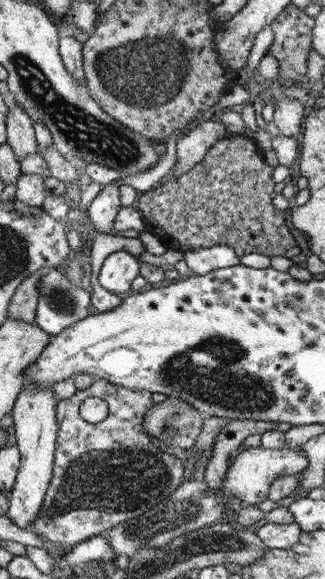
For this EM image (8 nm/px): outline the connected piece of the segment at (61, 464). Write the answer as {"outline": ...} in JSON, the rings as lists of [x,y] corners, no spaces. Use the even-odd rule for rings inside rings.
{"outline":[[[95,378],[91,386],[79,389],[76,394],[58,402],[58,438],[55,447],[54,468],[47,487],[41,511],[33,519],[29,530],[36,534],[42,549],[49,554],[60,554],[61,549],[75,547],[89,538],[101,535],[114,526],[83,526],[83,524],[119,524],[141,516],[163,502],[181,484],[185,472],[182,454],[171,456],[151,442],[151,435],[143,426],[146,411],[153,406],[149,390],[131,390],[119,387],[105,379]],[[89,397],[101,398],[109,405],[109,415],[103,422],[89,424],[80,416],[82,401]]]}

